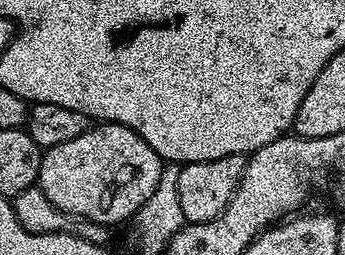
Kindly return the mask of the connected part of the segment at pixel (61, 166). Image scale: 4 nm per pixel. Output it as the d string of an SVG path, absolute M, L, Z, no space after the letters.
M100 122L78 134L78 138L62 142L62 146L49 148L41 155L38 187L55 208L61 208L81 220L93 220L105 226L113 226L112 224L120 224L123 220L131 221L137 215L139 208L158 186L161 167L160 155L141 136L134 134L134 130L121 124Z

